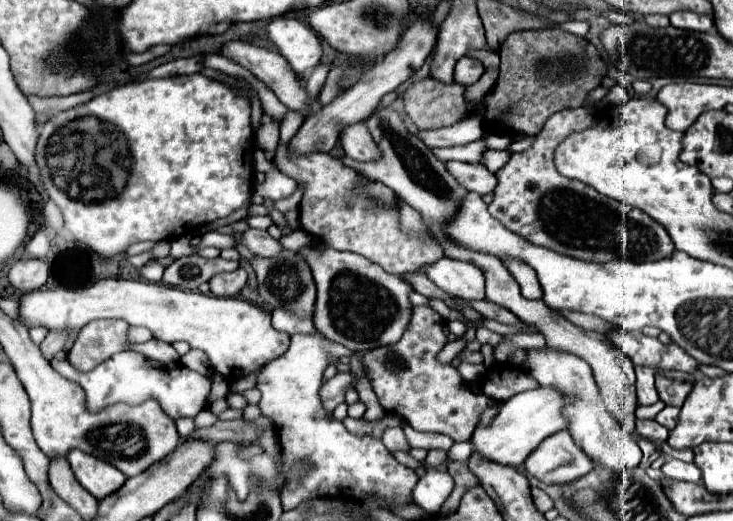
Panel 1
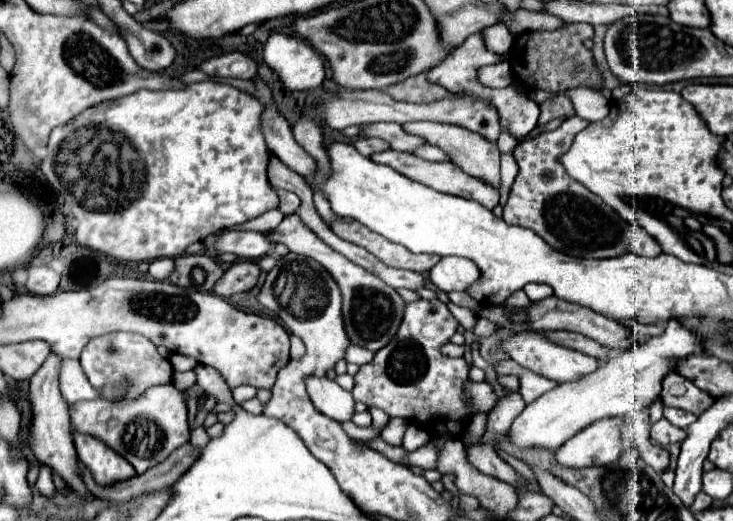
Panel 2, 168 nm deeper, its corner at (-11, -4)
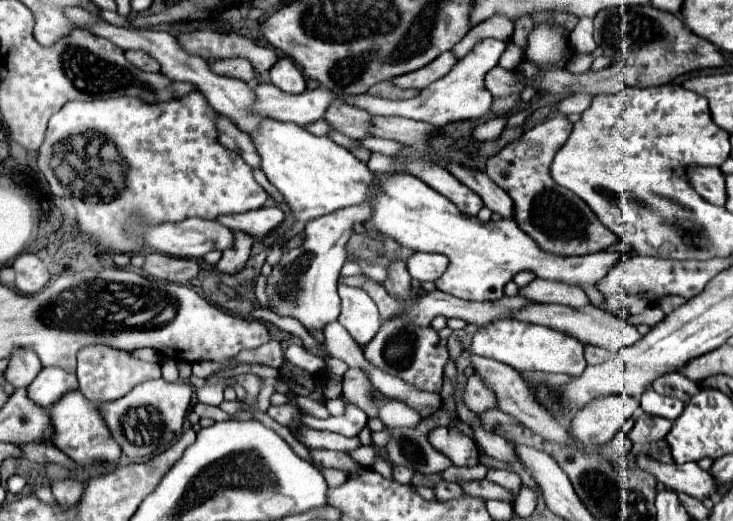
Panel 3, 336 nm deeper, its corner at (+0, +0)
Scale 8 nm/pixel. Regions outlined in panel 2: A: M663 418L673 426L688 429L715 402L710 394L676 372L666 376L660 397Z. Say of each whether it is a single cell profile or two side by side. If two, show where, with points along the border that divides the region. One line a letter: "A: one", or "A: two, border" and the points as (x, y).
A: two, border (663, 404), (679, 407), (697, 416)

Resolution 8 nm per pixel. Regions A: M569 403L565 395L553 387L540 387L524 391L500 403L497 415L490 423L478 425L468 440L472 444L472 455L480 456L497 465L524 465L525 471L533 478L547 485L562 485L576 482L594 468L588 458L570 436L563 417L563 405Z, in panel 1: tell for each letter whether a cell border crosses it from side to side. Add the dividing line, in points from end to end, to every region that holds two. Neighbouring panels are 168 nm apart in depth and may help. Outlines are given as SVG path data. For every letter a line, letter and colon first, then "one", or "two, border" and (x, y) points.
A: two, border (565, 429), (551, 433), (546, 437), (528, 455), (524, 460), (524, 464)

